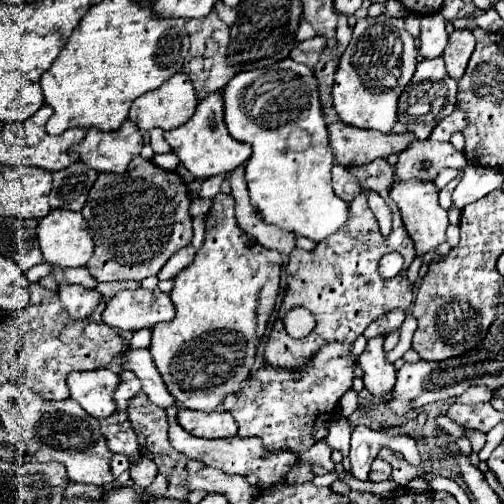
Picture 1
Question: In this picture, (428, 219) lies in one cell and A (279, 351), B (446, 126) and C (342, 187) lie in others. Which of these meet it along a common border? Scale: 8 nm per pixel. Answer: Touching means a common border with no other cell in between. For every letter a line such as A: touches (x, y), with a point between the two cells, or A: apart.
A: touches (401, 217)
B: apart
C: apart

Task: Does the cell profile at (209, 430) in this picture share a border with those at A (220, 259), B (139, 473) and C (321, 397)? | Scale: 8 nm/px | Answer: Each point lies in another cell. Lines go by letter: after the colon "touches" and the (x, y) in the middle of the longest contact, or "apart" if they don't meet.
A: touches (199, 410)
B: apart
C: touches (233, 417)

